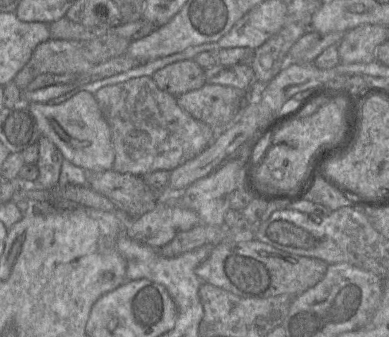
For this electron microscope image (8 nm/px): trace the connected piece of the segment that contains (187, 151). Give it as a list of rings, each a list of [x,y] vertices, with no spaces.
[[[150,76],[104,86],[94,96],[110,127],[115,153],[112,169],[118,173],[141,177],[158,170],[172,171],[200,154],[217,136],[212,127],[183,110],[176,96],[161,90]]]

